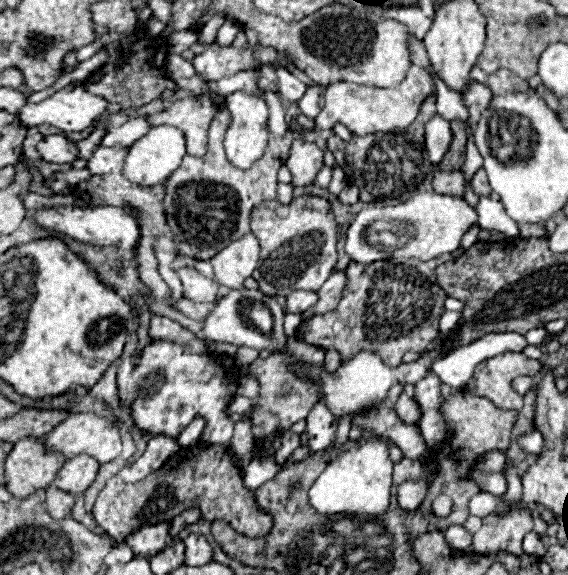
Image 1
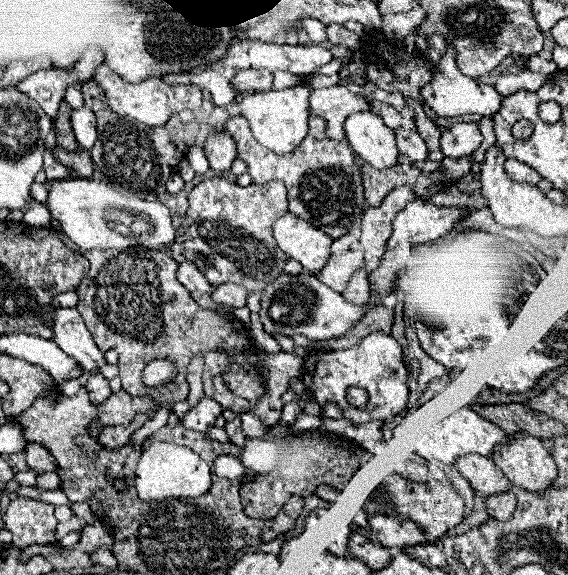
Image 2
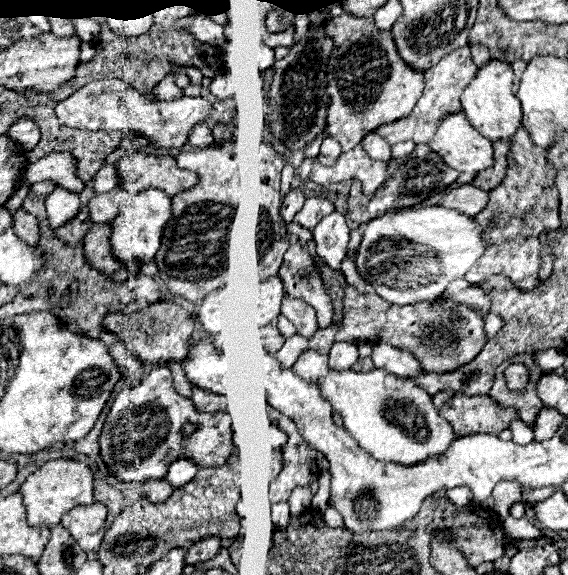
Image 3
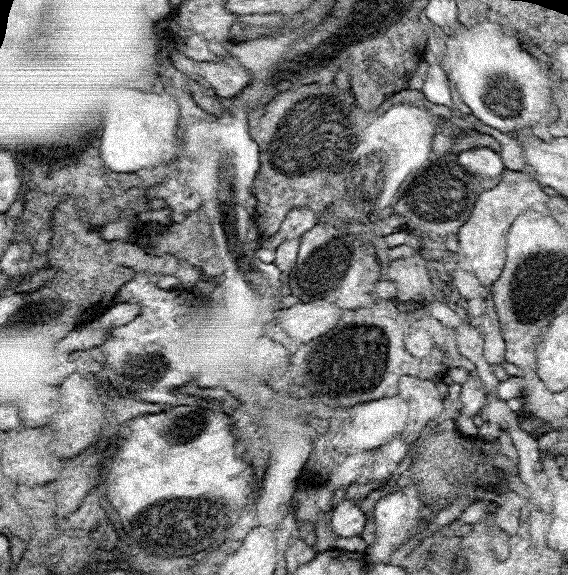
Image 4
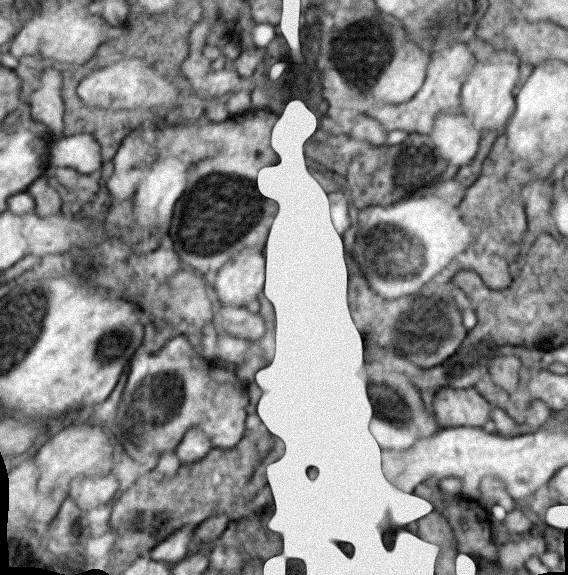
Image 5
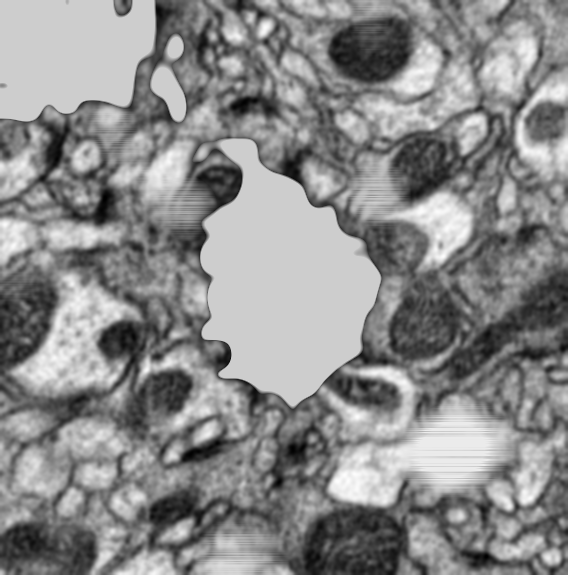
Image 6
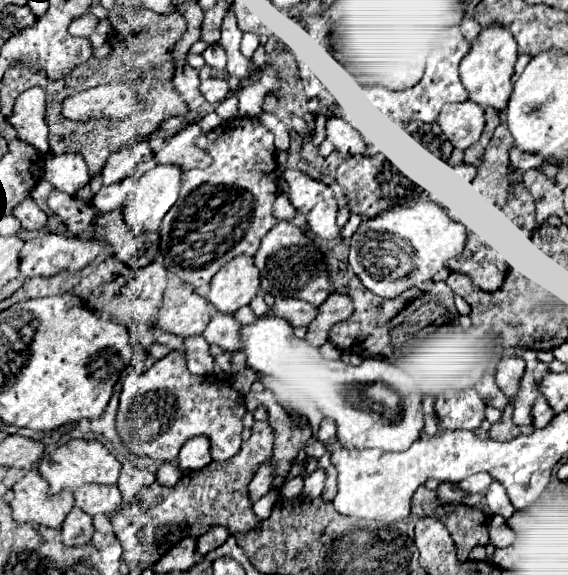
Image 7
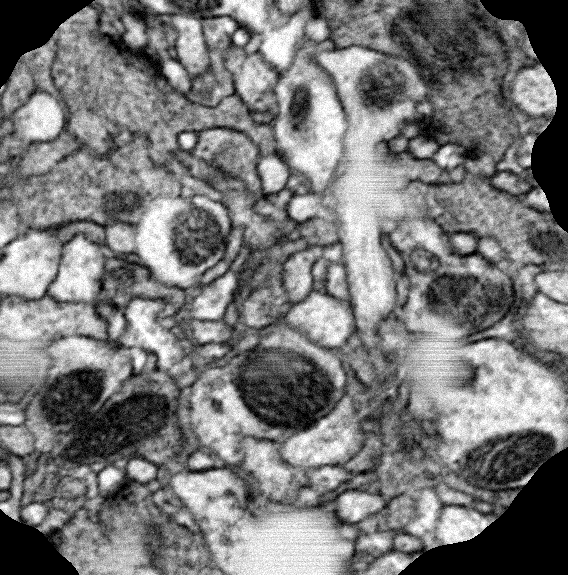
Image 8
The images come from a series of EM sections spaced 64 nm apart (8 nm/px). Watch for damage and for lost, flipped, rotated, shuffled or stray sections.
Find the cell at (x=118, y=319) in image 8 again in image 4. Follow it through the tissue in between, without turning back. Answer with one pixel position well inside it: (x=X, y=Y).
(x=463, y=282)

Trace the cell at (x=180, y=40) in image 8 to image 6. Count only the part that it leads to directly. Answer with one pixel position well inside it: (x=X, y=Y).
(x=565, y=400)

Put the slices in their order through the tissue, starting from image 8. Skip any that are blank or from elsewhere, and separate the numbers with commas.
8, 3, 5, 7, 6, 4, 1, 2

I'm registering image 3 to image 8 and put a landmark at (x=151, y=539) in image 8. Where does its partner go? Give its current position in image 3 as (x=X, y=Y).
(x=165, y=48)

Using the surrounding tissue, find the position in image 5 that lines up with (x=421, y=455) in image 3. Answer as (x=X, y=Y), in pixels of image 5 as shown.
(x=410, y=446)

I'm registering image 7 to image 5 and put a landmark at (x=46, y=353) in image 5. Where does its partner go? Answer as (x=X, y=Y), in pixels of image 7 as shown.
(x=34, y=379)

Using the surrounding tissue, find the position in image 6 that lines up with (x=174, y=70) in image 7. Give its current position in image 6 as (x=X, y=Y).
(x=191, y=45)

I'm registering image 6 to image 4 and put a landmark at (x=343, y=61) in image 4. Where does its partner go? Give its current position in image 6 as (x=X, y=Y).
(x=488, y=320)

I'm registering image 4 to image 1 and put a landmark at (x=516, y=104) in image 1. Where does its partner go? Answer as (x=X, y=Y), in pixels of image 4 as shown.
(x=529, y=95)

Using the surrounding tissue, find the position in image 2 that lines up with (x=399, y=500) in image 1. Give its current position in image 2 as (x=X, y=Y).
(x=130, y=489)

